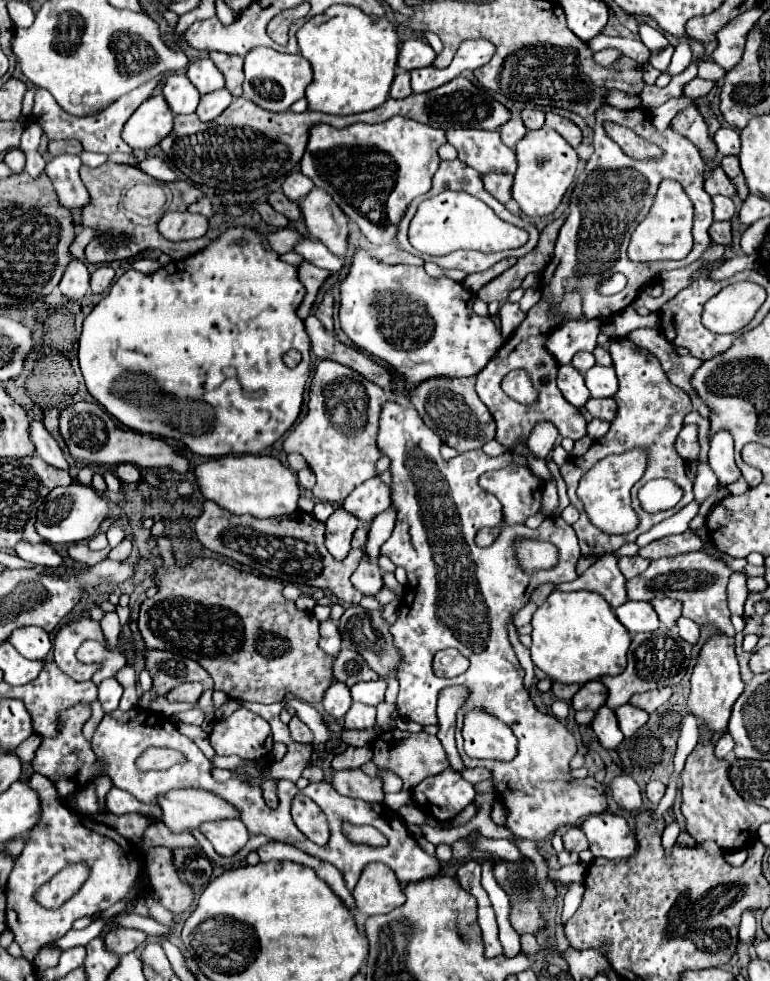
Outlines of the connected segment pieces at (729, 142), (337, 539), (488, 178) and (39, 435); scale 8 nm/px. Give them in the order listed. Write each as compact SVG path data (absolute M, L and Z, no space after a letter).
M721 127L715 135L713 141L717 145L717 151L721 155L739 155L741 143L739 143L739 133L731 127Z
M337 509L327 519L327 531L325 531L325 547L333 555L335 561L343 561L351 551L351 535L357 529L357 519L351 513L345 513L343 509Z
M487 173L483 177L485 189L501 203L507 203L511 199L511 183L513 183L513 175L507 173Z
M31 421L31 425L29 425L29 437L31 437L33 445L35 445L37 455L43 461L47 461L49 465L59 467L59 469L67 469L69 467L67 461L65 461L65 457L63 457L63 453L61 453L61 449L59 449L59 445L57 445L57 441L45 429L45 425L41 425L41 421Z

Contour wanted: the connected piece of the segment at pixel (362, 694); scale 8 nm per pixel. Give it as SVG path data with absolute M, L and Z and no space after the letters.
M383 679L357 683L351 687L351 697L353 697L353 701L365 703L365 705L377 705L383 701L385 689L387 689L387 683Z

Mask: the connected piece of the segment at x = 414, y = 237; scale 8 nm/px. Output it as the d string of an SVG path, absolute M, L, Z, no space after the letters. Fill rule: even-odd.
M443 191L431 199L425 199L411 225L409 225L409 243L427 255L449 255L461 247L469 247L483 253L517 249L527 243L527 231L519 229L503 219L499 219L483 201L471 197L469 193Z

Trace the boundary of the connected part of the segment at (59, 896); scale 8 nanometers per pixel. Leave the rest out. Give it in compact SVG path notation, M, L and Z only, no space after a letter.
M73 863L61 869L51 881L47 881L41 889L37 889L37 903L47 909L61 907L63 901L69 901L77 889L89 879L89 867L83 863Z

